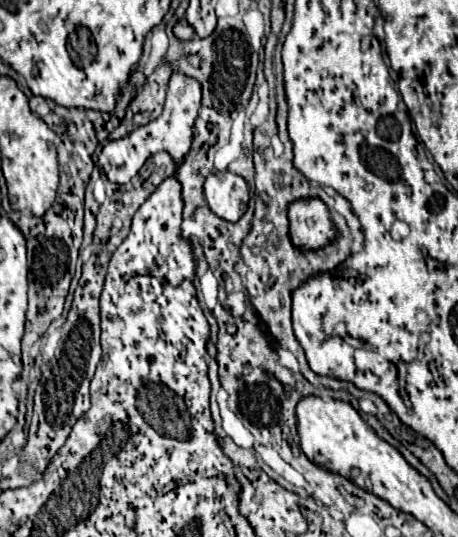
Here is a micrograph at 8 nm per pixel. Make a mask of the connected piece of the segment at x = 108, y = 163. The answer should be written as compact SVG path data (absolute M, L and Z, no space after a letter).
M174 71L168 82L168 92L166 92L166 102L164 102L164 112L152 120L149 124L136 128L122 140L112 140L102 148L100 154L100 168L108 176L108 180L116 184L126 184L130 178L142 168L142 164L156 152L168 152L174 160L174 164L182 164L184 156L188 154L192 146L192 136L194 136L194 120L200 110L200 100L202 100L202 86L198 80L188 77L182 73Z

